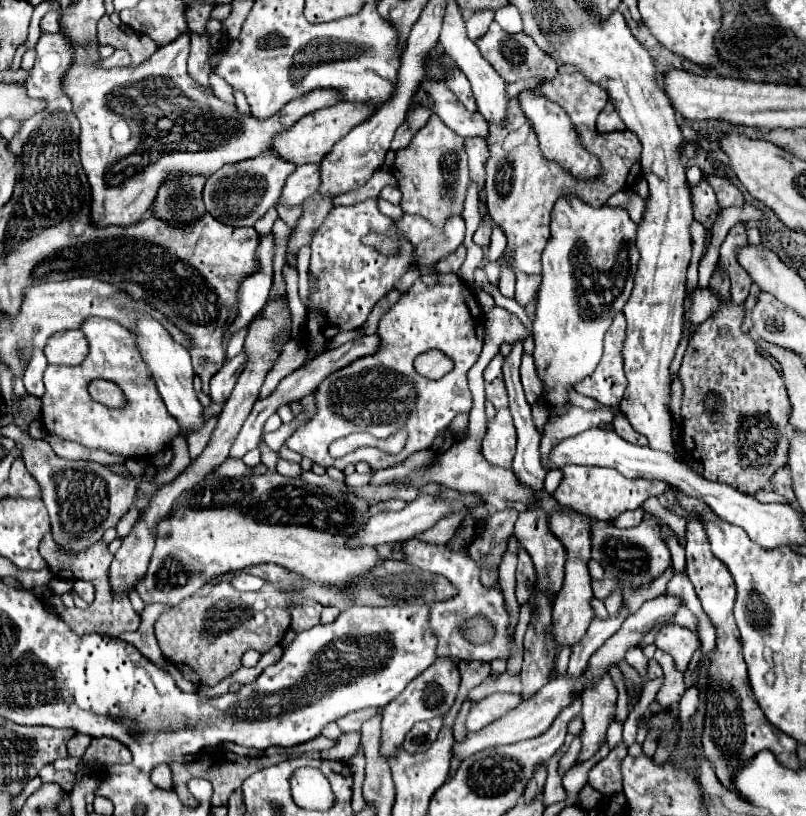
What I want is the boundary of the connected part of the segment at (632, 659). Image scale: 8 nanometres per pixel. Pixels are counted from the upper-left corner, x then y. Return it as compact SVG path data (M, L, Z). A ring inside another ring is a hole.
M630 647L628 653L626 653L626 661L628 661L628 665L632 665L632 667L640 673L640 677L644 679L644 673L646 673L646 667L648 667L648 659L642 655L642 649L640 649L640 647Z

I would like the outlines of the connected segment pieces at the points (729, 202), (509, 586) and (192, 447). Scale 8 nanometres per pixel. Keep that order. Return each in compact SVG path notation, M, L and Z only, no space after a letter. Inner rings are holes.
M704 175L704 179L712 185L718 205L724 207L742 207L744 205L744 195L740 193L740 189L724 175Z
M510 537L508 539L508 549L502 557L502 563L500 563L500 583L504 587L504 593L506 593L506 601L510 603L510 611L514 611L514 623L518 621L518 601L516 601L516 595L514 595L514 571L516 571L516 539Z
M218 416L206 421L204 426L187 437L187 445L191 459L195 459L203 451L206 443L210 439L212 431L215 429L218 421Z

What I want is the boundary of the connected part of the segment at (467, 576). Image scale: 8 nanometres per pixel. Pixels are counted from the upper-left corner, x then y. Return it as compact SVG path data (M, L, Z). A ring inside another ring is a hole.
M416 537L400 543L398 549L392 549L394 553L402 553L406 563L420 567L422 571L430 571L436 575L444 575L456 589L458 593L448 599L448 601L434 601L430 603L430 615L428 615L428 623L432 633L438 637L438 645L436 645L436 655L438 657L452 657L452 659L470 659L470 661L484 661L484 663L492 663L494 659L504 659L508 661L512 657L512 647L514 647L514 633L510 633L510 613L506 609L506 601L502 595L500 585L496 583L494 587L484 587L480 583L480 567L478 563L468 555L468 547L460 547L458 551L454 551L452 547L448 547L448 543L444 545L434 545L434 543L426 543L420 541ZM476 613L486 615L496 629L496 637L490 643L484 645L472 645L468 643L462 633L460 633L460 623Z

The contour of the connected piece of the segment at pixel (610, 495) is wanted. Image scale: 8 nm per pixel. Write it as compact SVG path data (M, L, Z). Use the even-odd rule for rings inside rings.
M564 465L560 467L562 481L558 489L554 491L554 499L560 505L578 509L580 513L594 515L594 519L614 521L622 511L642 507L648 497L660 497L666 489L666 483L662 481L650 481L650 479L628 479L622 473L614 469L602 469L602 467L588 467L588 465Z

